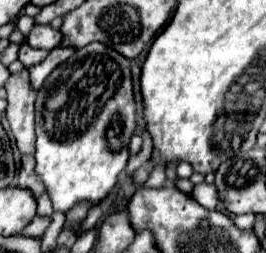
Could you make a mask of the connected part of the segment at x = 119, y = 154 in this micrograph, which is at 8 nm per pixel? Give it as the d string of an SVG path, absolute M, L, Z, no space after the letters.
M92 42L88 46L84 46L82 50L76 50L74 56L68 58L68 62L64 62L62 66L58 66L44 82L44 86L40 88L38 96L36 96L36 172L42 176L42 182L52 198L54 210L62 210L68 212L76 202L80 200L90 200L90 204L98 204L100 200L104 200L110 190L116 186L122 170L126 168L128 162L128 144L130 138L134 136L136 130L136 98L134 98L134 90L132 90L132 72L130 72L130 62L128 58L124 58L120 52L114 52L114 48L100 44L100 42Z

